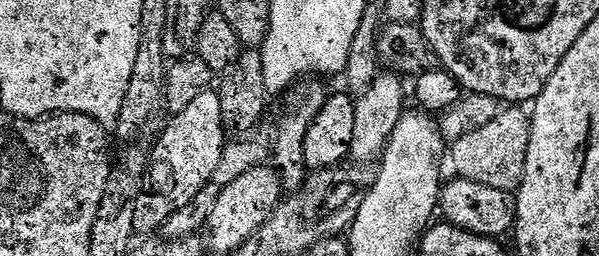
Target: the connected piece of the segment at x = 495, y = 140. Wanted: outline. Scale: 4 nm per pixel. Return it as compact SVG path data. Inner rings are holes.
M503 111L507 112L501 113L496 120L489 121L484 128L476 127L465 134L461 141L463 155L456 160L455 168L459 171L456 173L471 184L511 194L523 182L531 142L531 122L526 111Z

